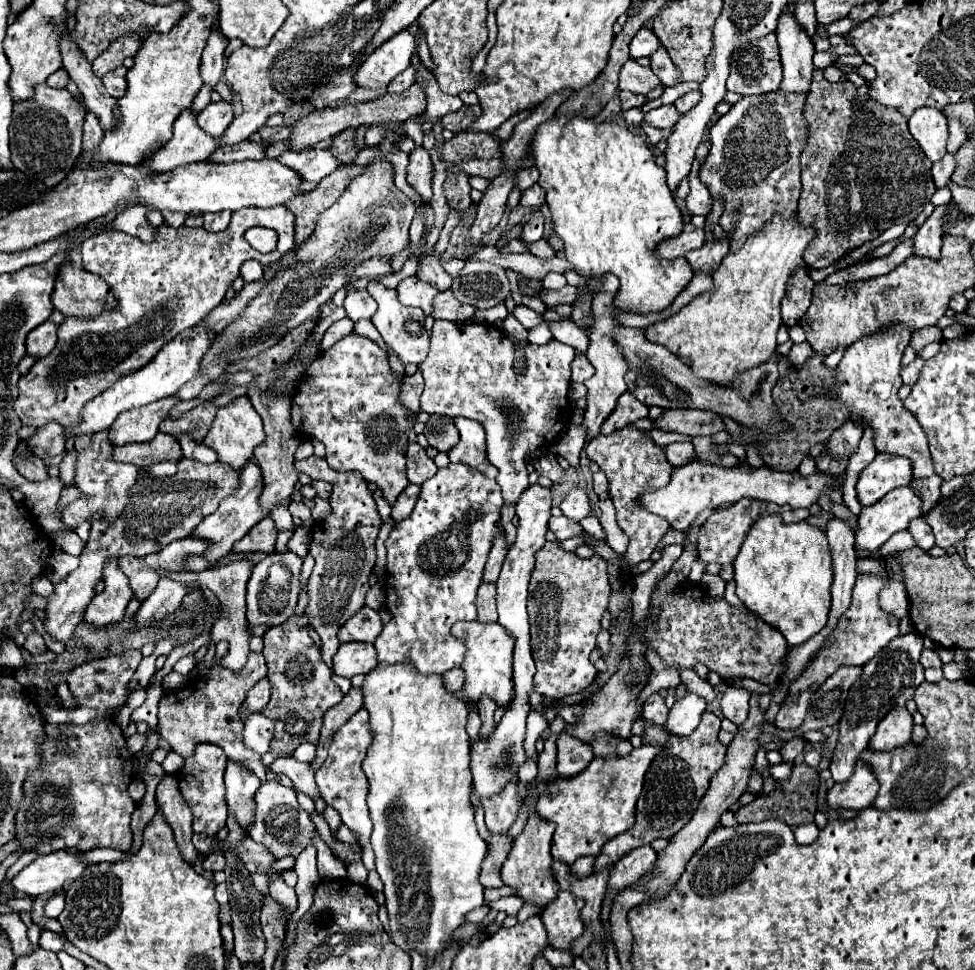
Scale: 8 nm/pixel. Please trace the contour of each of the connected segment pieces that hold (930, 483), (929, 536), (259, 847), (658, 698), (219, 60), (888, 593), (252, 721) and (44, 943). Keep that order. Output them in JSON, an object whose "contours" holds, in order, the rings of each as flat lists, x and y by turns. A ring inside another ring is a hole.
{"contours":[[[889,326,881,334,865,336,863,340,849,346,843,354,843,360,837,366,835,372,835,388,837,396,843,400,843,404,849,406,849,418,859,420,863,426,873,428,873,446,877,452,897,454,911,460,913,466,913,480,911,488,921,496,923,502,923,516,933,510,941,496,941,476,933,472,933,464,929,460,929,448,925,440,925,432,921,426,917,426,915,416,905,410,901,398,897,396,897,390,901,388,901,358,909,344,911,330,905,326]],[[919,516,917,520,913,520,913,522,909,524,909,532,913,534,913,538,915,538,915,542,917,542,917,546,919,546,919,548,929,550,929,548,933,548,933,546,935,546,933,532,931,532,931,528,929,528,929,524,925,522,925,518,923,518,923,516]],[[249,836,235,848,235,854,251,874,255,874,255,872,265,874,271,870,273,862,275,862,273,854,267,852,267,848,263,844,253,842]],[[651,694,643,704,643,718,655,724,665,724,669,714,669,708,665,706,665,700,661,694]],[[213,30,203,52,203,60,201,60,201,76,203,76,203,82,209,86,215,86,221,80,225,48,227,48,227,40,223,38,219,30]],[[889,580,889,584,881,592,881,608,897,618,909,616,909,598,907,598,907,590,901,582]],[[251,714,243,728,243,742,251,750,265,754,271,750,271,740,273,740,273,722,269,722,269,718,263,714]],[[43,930,41,932,41,940,39,940,39,948,45,948,45,950,51,950,51,952,59,952,63,950,65,946,65,938,57,932,49,932,49,930]]]}

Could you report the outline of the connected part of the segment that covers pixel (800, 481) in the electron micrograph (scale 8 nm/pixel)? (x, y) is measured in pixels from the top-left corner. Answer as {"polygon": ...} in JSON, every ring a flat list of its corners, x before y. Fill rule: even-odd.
{"polygon":[[691,462,687,466,675,468,673,478,665,488,659,490,647,490,641,496,641,506,645,506,649,512,657,516,665,516,669,524,675,530,685,532,697,514,701,514,705,508,717,508,723,502,737,502,741,498,757,498,767,500,775,504,789,504,793,508,809,508,813,502,817,502,819,494,829,494,831,490,839,490,839,484,829,474,811,474,801,476,799,472,777,472,773,468,753,468,749,464,733,466,733,468,721,468,713,464,703,462]]}

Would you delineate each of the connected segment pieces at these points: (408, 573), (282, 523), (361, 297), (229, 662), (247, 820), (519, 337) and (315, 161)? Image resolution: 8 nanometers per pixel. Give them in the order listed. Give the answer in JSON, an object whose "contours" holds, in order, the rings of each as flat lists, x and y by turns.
{"contours":[[[449,464,439,468,439,472,423,482,423,490,413,512,395,524,389,538,385,540,387,548,387,576,385,576,385,594,391,620,383,626,381,634,375,640,377,658,385,664,407,662,423,674,445,674,447,670,459,666,465,658,465,644,451,634,451,626,459,620,475,620,475,598,477,588,483,580,483,568,493,546,493,536,499,522,503,500,501,488,495,480,489,480,485,474,469,468,465,464]],[[291,498,283,500,283,502,281,502,281,504,277,504,277,506,273,508,273,512,271,512,271,518,275,520,275,524,277,524,277,528,279,528,279,530,293,528,293,520,291,520,291,514,289,514,289,510,287,510,289,502,291,502]],[[349,290,345,298,345,312,353,322,371,318,377,312,377,302,369,296,367,290]],[[235,560,235,562,229,562,221,568,211,568,211,570,205,570,205,572,179,572,171,573,166,570,159,570,161,577,171,578,181,583,188,583,190,586,189,593,193,589,209,588,211,592,217,594,219,602,221,602,221,608,213,614,215,618,215,624,213,624,213,630,211,630,210,643,217,644,221,640,229,642,229,654,221,660,221,666,233,670,233,672,241,672,241,666,245,666,245,660,249,656,249,640,251,640,251,626,245,618,245,612,247,612,247,604,245,604,245,594,247,594,247,580,251,576,251,570,253,570,255,562,251,560]],[[227,760,225,786,227,786,229,812,235,814,235,818,243,828,247,828,253,822,253,810,255,810,253,794,257,792,261,782,243,764,233,764,233,760]],[[509,314,509,316,505,318,503,330,505,330,507,336,517,344,517,348,523,348,523,346,529,342,529,340,527,340,527,328,521,326,513,314]],[[311,148,305,152,283,152,277,160,281,160,281,164,293,168,301,180,317,184,321,182,327,174,331,174,339,162,337,158,333,158,331,152,327,152,327,148]]]}

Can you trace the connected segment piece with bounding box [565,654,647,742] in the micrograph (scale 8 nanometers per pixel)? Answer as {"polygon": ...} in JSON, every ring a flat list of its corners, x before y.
{"polygon":[[627,654,627,656,621,660,619,670,607,680,607,684,605,684,599,692,595,692,595,694,591,696,593,704,591,704,591,706,583,706,583,708,585,708,583,720,581,720,577,726,565,726,565,732,569,732,571,736,575,736,575,738,579,738,579,740,583,740,583,742,593,740,593,734,595,734,595,732,601,732,601,730,613,732,613,734,617,734,617,736,621,736,621,738,629,738,629,736,631,736,631,726,633,726,633,722,635,722,635,720,639,718,639,714,641,714,641,706,637,704,637,692,635,692,637,684,647,684,647,678,639,678,639,676,635,674,635,668,633,668,631,658,629,658,629,654]]}

